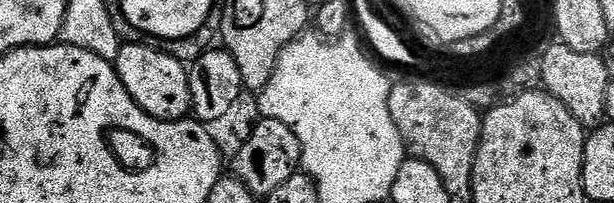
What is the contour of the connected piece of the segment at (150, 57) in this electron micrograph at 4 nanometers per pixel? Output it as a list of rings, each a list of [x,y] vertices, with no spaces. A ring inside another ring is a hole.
[[[122,44],[118,47],[116,69],[126,91],[134,97],[136,104],[140,108],[144,108],[144,112],[148,112],[152,117],[165,122],[176,122],[179,118],[185,118],[191,113],[190,75],[187,67],[172,56],[143,45]]]

